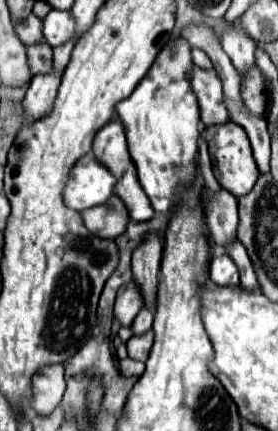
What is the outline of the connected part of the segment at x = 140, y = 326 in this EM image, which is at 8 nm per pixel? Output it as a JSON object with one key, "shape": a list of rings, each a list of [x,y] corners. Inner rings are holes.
{"shape":[[[142,309],[142,311],[136,315],[134,323],[132,323],[134,335],[142,335],[142,333],[146,333],[146,331],[152,327],[152,321],[154,321],[154,311],[150,311],[150,309]]]}

